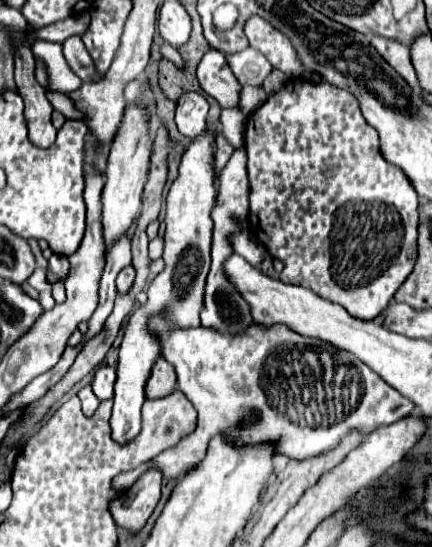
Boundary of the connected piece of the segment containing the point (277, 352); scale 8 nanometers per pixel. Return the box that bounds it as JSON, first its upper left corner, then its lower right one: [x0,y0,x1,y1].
[149,308,415,480]

